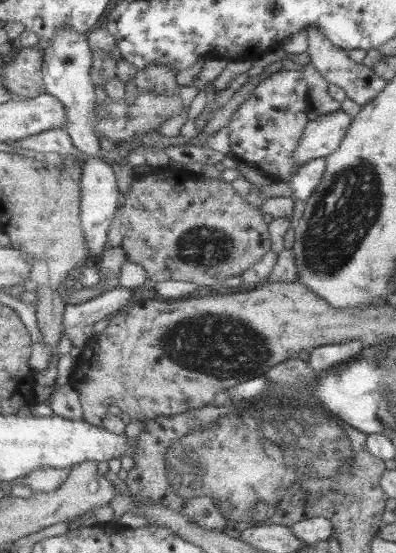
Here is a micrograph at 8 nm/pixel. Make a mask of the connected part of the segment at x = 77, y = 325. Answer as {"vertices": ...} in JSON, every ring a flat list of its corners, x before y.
{"vertices":[[118,286,79,305,67,304,63,323,64,333,74,346,82,348,93,334,95,323,127,307,131,299,133,290]]}

